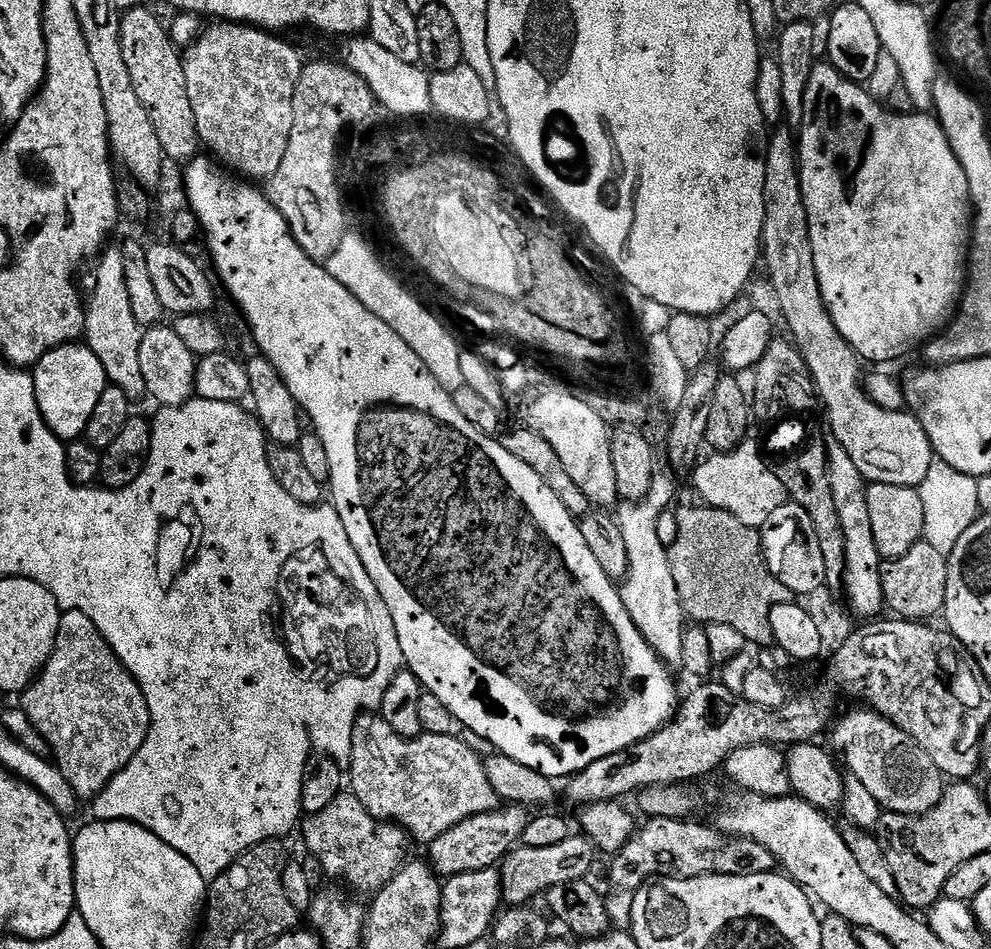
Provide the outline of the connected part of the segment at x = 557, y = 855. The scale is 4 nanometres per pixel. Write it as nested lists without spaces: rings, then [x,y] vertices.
[[[569,834],[566,842],[554,846],[517,846],[504,857],[499,865],[500,894],[508,906],[528,906],[535,896],[543,897],[548,889],[566,882],[583,880],[596,864],[598,849],[583,834]]]

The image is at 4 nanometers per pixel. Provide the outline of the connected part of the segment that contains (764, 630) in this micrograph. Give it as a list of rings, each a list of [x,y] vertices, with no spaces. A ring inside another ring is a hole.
[[[699,507],[679,509],[676,512],[678,538],[674,538],[674,542],[667,548],[670,574],[674,574],[674,586],[678,586],[678,598],[684,608],[685,617],[700,626],[716,623],[732,626],[752,646],[771,645],[773,636],[770,612],[779,603],[793,602],[794,593],[786,590],[786,586],[782,586],[782,582],[778,582],[778,578],[770,574],[757,529],[746,526],[746,522],[738,522],[738,518],[734,518],[734,514],[726,514],[726,510]]]

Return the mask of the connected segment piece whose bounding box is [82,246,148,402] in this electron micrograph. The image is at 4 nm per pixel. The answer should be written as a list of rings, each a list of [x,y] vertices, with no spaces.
[[[111,248],[103,253],[102,258],[95,261],[96,269],[82,280],[86,289],[86,344],[94,354],[98,354],[98,362],[102,362],[102,370],[106,370],[109,385],[125,392],[129,400],[139,402],[148,396],[146,377],[142,374],[142,361],[139,358],[144,332],[140,324],[134,322],[130,293],[126,291],[126,266],[122,262],[120,248]]]

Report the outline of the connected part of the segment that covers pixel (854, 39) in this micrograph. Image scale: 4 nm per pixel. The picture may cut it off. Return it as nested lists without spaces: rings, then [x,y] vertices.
[[[855,2],[841,3],[831,13],[832,25],[828,28],[828,60],[836,68],[824,62],[817,63],[814,74],[810,74],[810,82],[806,85],[804,95],[804,122],[798,128],[798,159],[800,162],[800,185],[804,195],[806,214],[810,222],[810,246],[814,250],[814,266],[818,274],[820,297],[828,308],[830,318],[846,338],[846,342],[861,361],[869,360],[872,366],[888,366],[891,360],[900,360],[907,352],[919,349],[937,334],[944,331],[960,307],[966,287],[970,245],[974,231],[974,209],[970,182],[966,182],[966,170],[962,170],[962,162],[954,154],[939,120],[932,114],[911,114],[899,116],[896,112],[887,112],[881,101],[868,93],[867,85],[870,74],[878,66],[878,54],[881,52],[878,30],[874,30],[874,22],[862,6]]]

